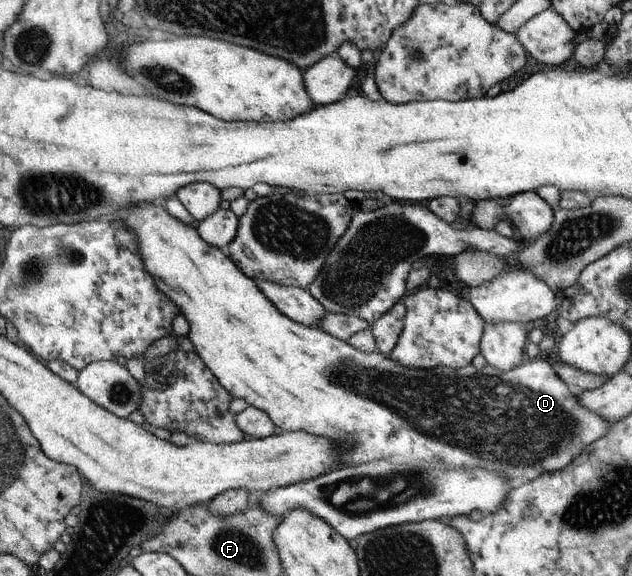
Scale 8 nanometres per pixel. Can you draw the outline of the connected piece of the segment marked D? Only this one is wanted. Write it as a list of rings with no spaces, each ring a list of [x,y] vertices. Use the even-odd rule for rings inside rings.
[[[145,203],[143,207],[134,207],[127,210],[124,225],[131,233],[134,233],[139,257],[142,258],[143,267],[146,272],[155,279],[155,285],[179,308],[180,313],[189,321],[189,333],[187,337],[193,343],[195,353],[199,354],[206,365],[215,374],[215,377],[222,383],[223,387],[235,398],[245,399],[250,406],[263,410],[274,424],[284,429],[285,432],[306,431],[310,434],[329,436],[332,440],[351,440],[359,437],[359,445],[342,458],[344,467],[349,464],[365,464],[377,459],[387,459],[395,461],[393,464],[415,466],[423,463],[435,463],[435,461],[445,461],[449,467],[459,469],[459,467],[487,467],[493,471],[503,471],[507,473],[512,481],[512,485],[519,487],[542,475],[543,472],[554,472],[567,467],[574,462],[574,459],[584,452],[588,444],[597,441],[598,436],[602,436],[610,425],[601,416],[593,413],[590,409],[584,408],[575,397],[575,392],[560,378],[548,356],[526,359],[519,367],[508,372],[492,368],[489,364],[481,369],[476,369],[473,365],[465,368],[453,369],[439,367],[428,370],[418,370],[415,368],[404,368],[398,362],[394,362],[388,355],[377,352],[364,352],[355,349],[349,342],[341,338],[333,337],[319,328],[310,328],[288,318],[281,313],[278,307],[260,290],[254,279],[248,278],[234,264],[231,257],[224,255],[219,248],[209,245],[203,241],[198,228],[186,224],[183,220],[172,216],[163,205]]]

